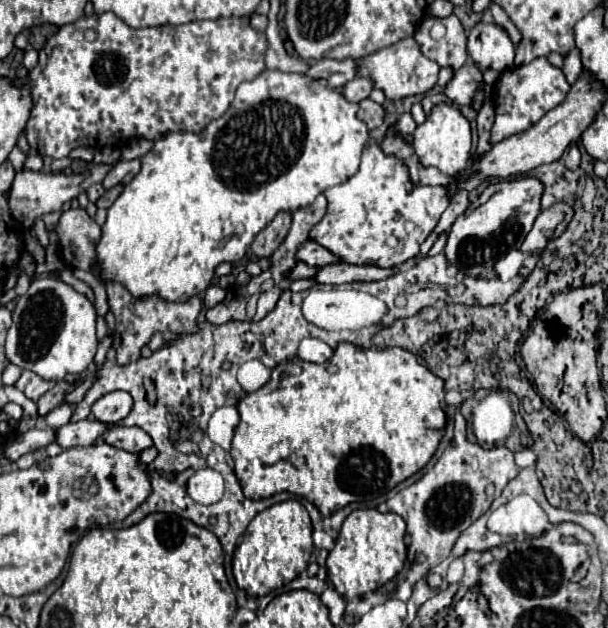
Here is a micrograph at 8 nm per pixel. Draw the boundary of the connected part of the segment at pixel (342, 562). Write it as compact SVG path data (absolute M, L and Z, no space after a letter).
M376 508L354 510L342 524L336 546L332 548L326 568L328 580L344 600L352 600L366 592L372 592L390 582L404 566L406 524L394 512L378 512Z

